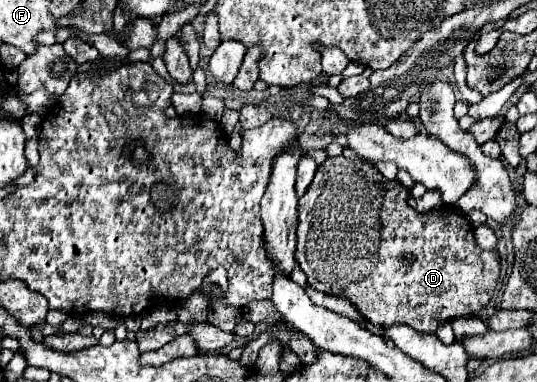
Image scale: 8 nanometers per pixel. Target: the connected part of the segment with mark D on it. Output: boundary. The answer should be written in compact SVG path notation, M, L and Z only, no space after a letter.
M337 156L337 158L327 158L323 164L319 164L315 178L311 182L311 186L307 188L307 192L299 198L299 226L297 226L297 250L295 250L295 260L299 262L299 266L303 268L303 272L307 274L307 282L311 288L323 292L323 294L333 294L333 296L341 296L347 298L359 312L363 318L367 318L369 322L377 324L377 326L391 326L391 324L407 324L417 332L425 332L431 334L437 330L439 322L449 322L453 318L461 318L461 316L481 316L481 312L485 310L485 306L489 304L497 278L499 278L499 256L497 252L491 250L483 250L475 244L475 236L473 236L473 226L469 224L467 216L463 212L459 212L455 206L441 206L429 212L417 212L415 208L411 208L409 204L409 196L411 190L405 188L401 182L397 180L387 180L383 178L383 174L379 174L369 162L365 160L349 160L345 156Z

